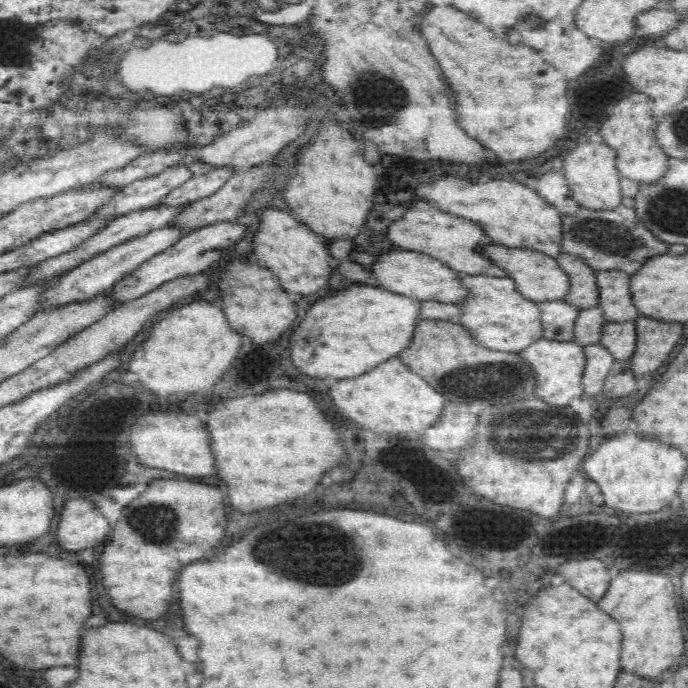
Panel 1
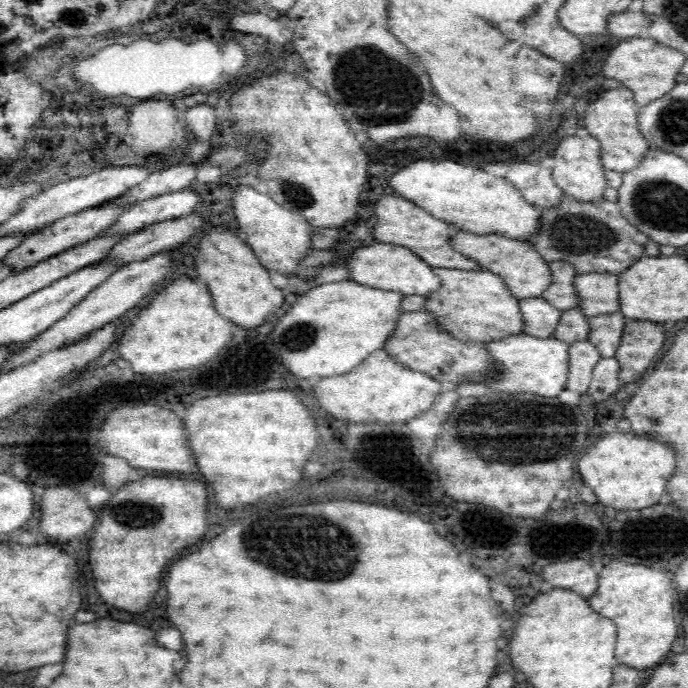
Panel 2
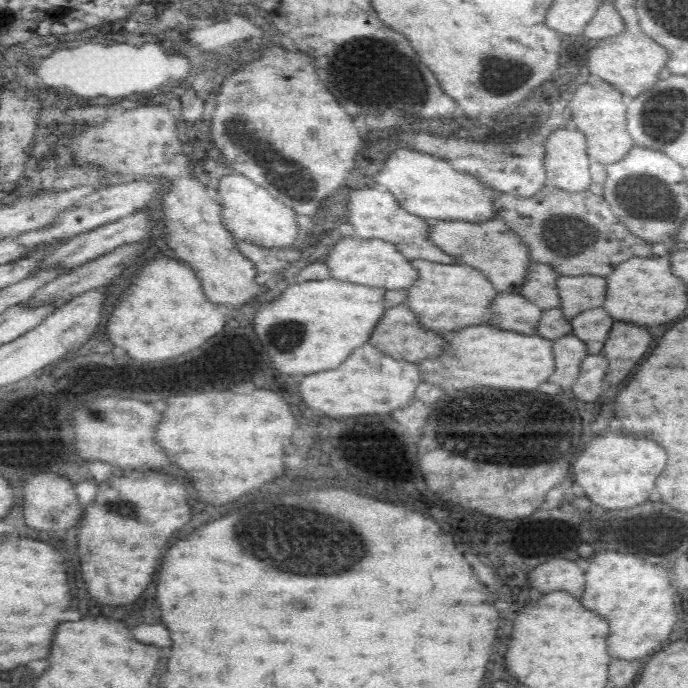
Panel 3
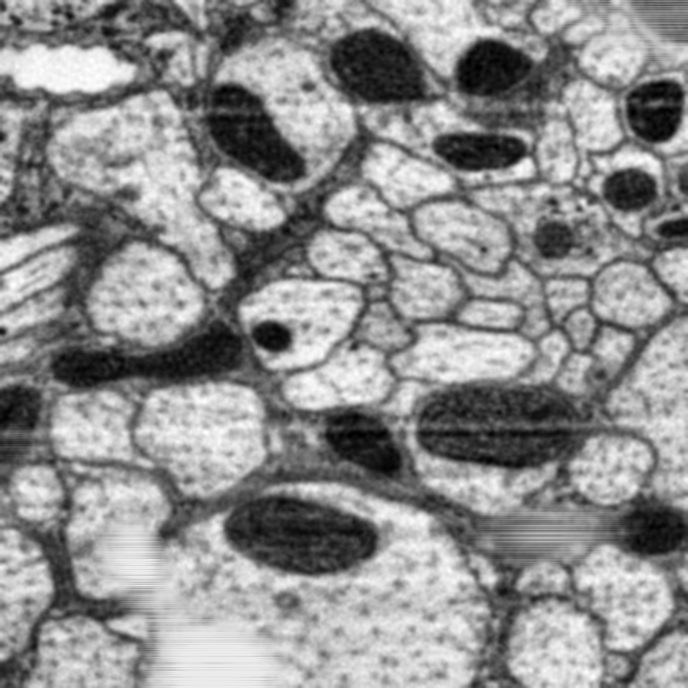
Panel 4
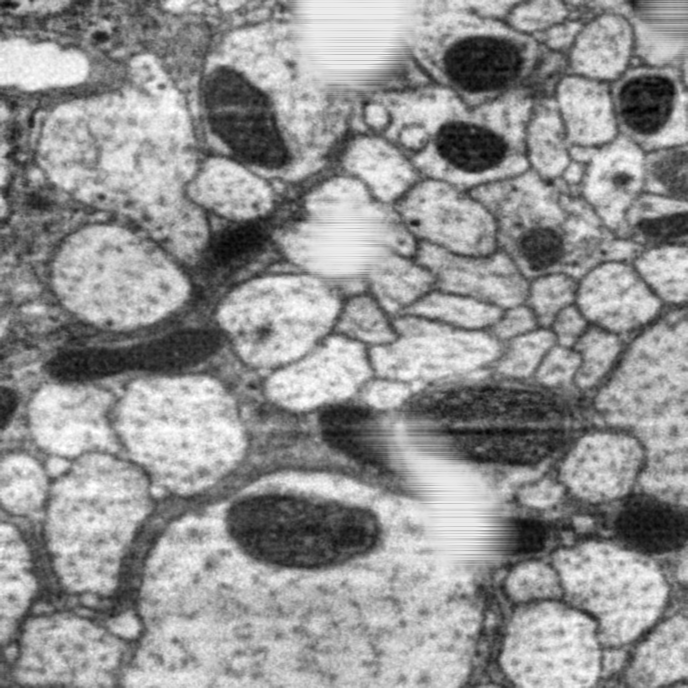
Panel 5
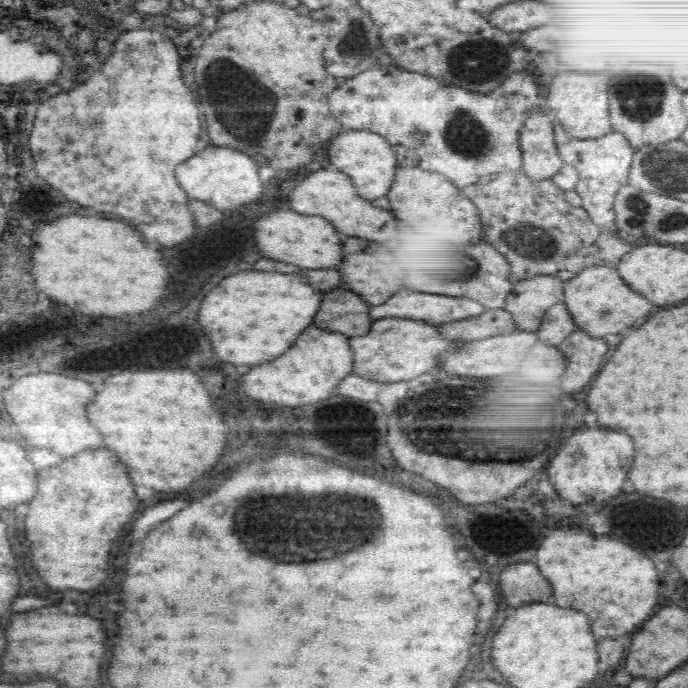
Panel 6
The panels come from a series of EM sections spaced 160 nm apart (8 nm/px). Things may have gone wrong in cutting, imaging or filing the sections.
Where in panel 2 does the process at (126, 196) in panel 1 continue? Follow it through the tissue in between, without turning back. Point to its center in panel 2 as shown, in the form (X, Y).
(51, 241)

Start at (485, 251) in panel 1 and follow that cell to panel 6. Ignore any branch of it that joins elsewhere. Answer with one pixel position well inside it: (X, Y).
(426, 201)

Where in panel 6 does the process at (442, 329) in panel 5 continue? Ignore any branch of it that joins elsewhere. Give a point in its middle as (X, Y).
(395, 349)

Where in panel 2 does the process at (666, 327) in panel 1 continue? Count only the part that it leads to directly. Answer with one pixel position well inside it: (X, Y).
(641, 341)

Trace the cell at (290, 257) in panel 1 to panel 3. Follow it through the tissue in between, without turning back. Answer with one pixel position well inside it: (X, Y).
(250, 213)

